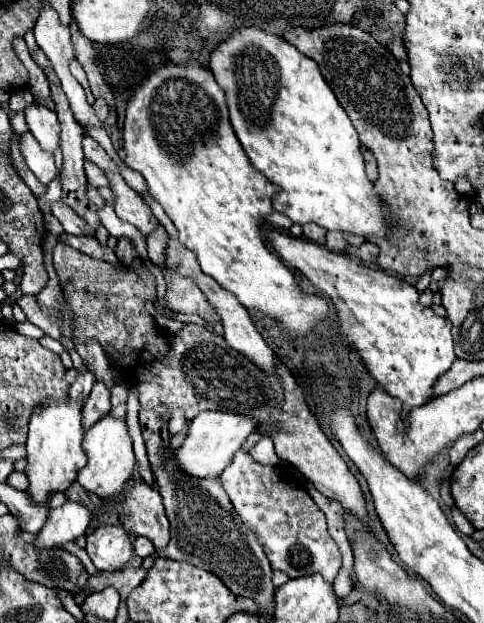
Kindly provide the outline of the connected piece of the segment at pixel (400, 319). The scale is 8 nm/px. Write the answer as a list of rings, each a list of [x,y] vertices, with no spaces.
[[[270,232],[268,238],[290,266],[298,268],[322,294],[330,296],[338,312],[342,338],[350,348],[358,350],[376,382],[386,388],[390,396],[402,400],[402,418],[408,424],[410,410],[432,398],[436,382],[456,360],[450,334],[452,322],[436,316],[432,308],[424,308],[418,302],[420,294],[414,286],[384,274],[384,270],[364,266],[356,258],[288,234]]]

